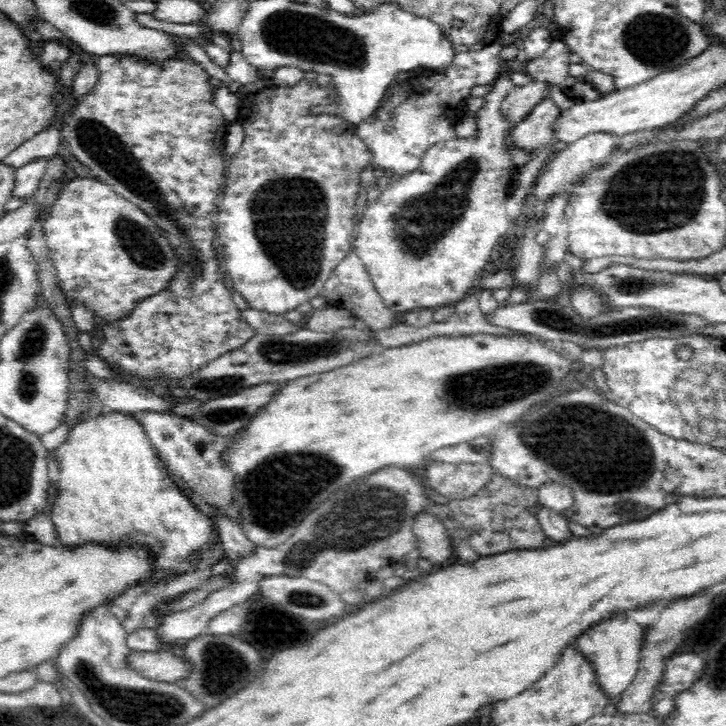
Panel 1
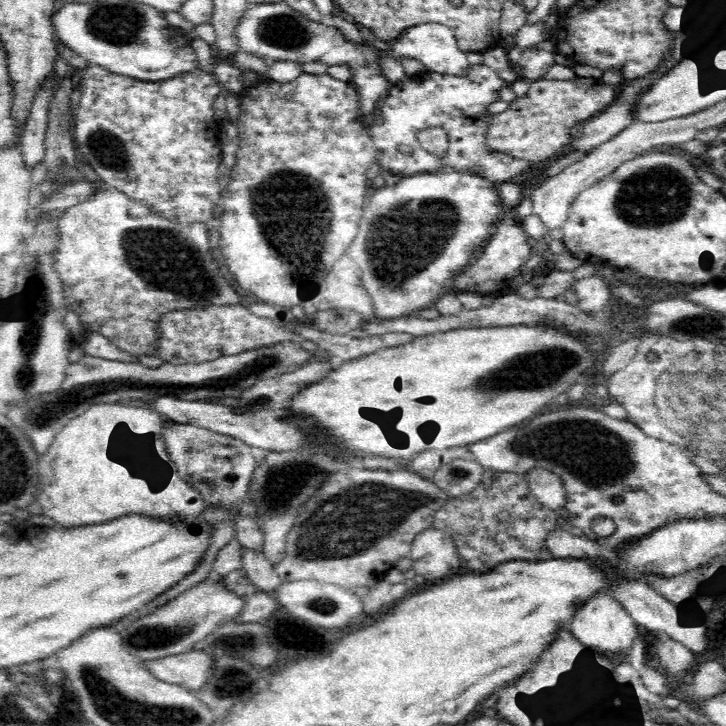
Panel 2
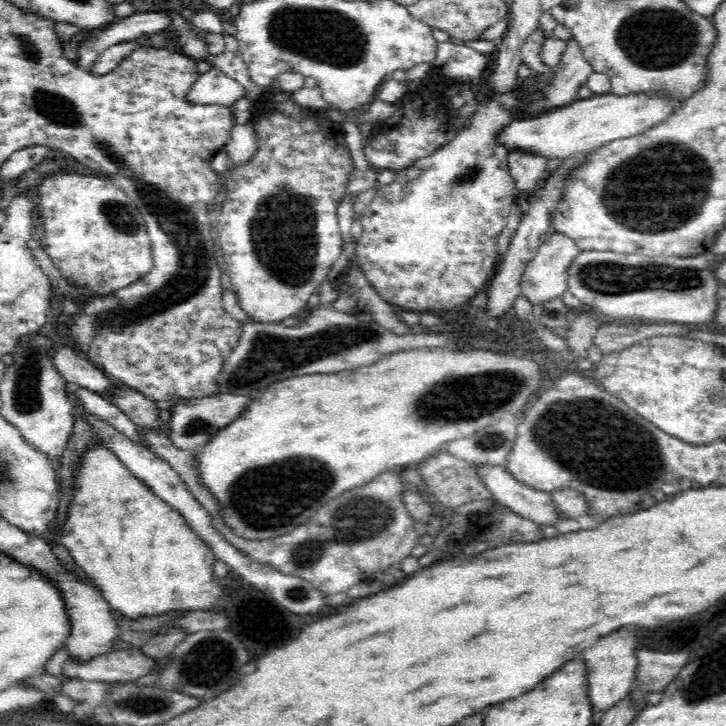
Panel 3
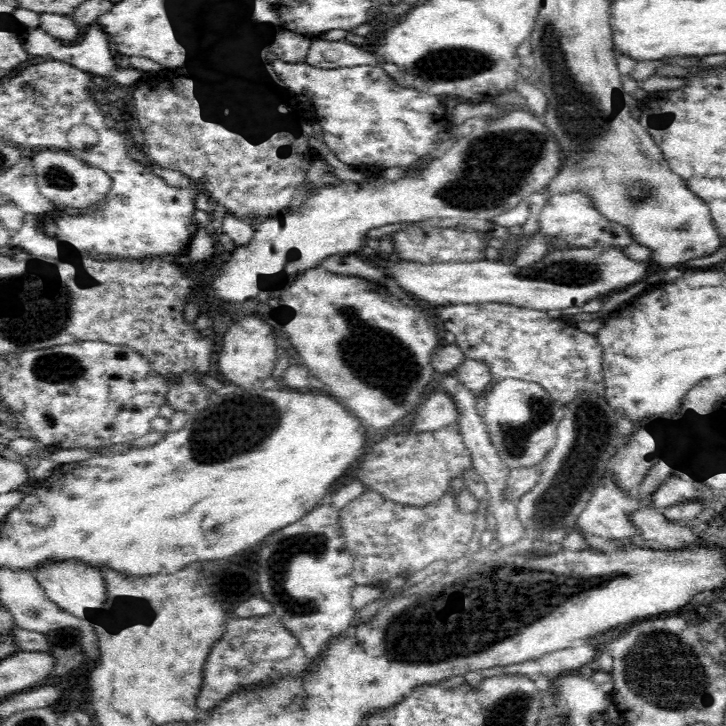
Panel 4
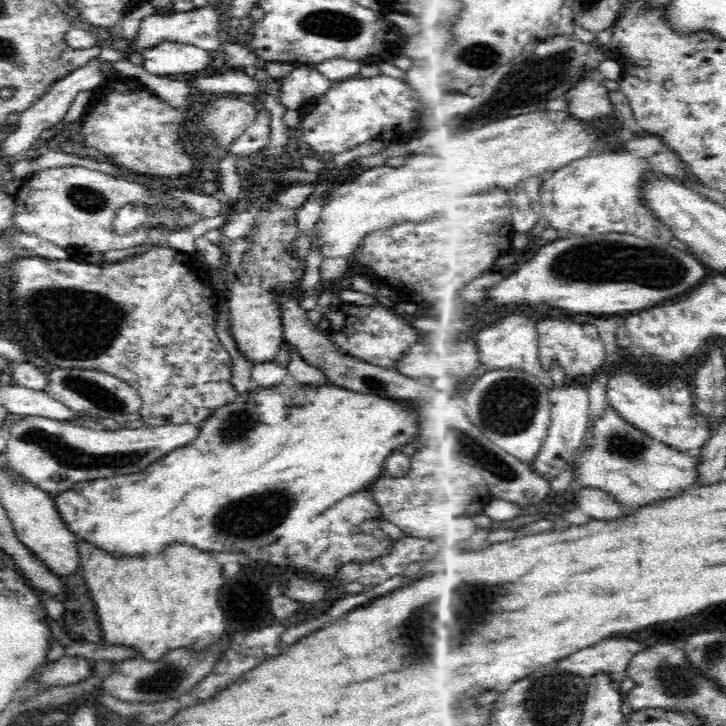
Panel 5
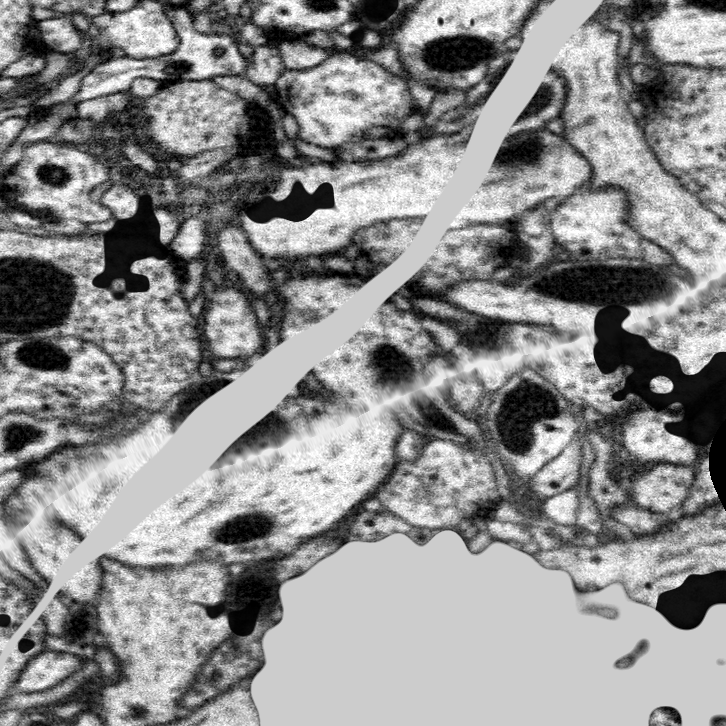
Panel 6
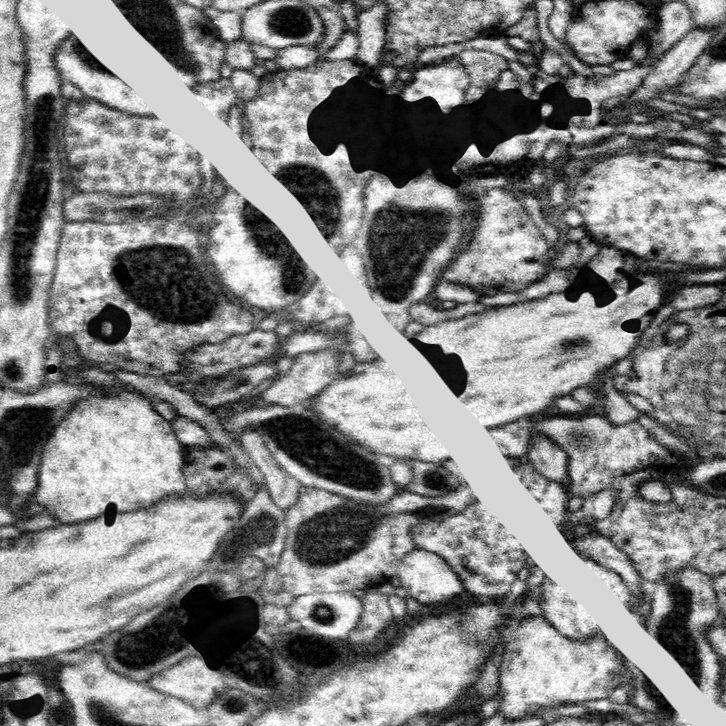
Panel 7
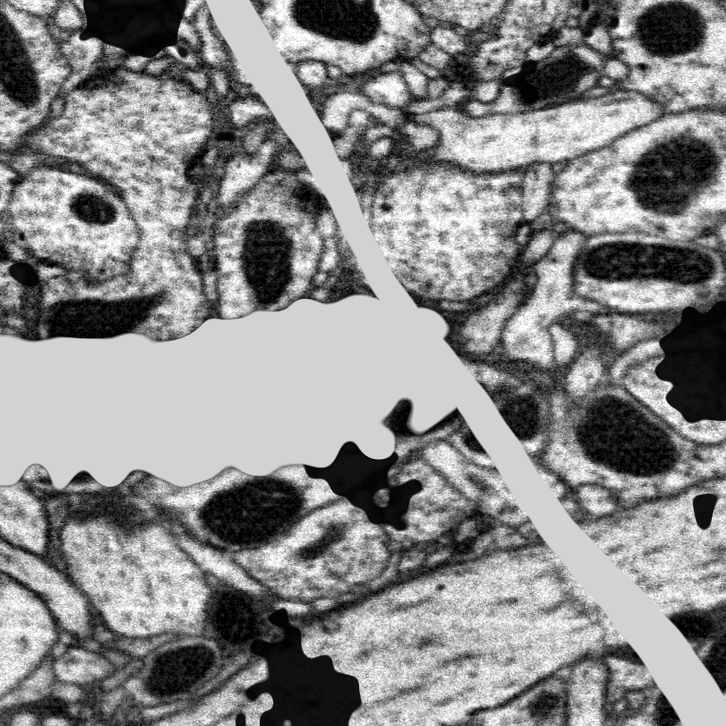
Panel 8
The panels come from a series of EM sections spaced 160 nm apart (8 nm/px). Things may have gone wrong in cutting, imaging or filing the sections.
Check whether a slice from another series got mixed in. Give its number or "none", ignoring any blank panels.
none

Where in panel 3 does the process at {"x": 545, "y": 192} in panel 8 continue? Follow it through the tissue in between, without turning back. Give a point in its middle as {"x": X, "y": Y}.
{"x": 527, "y": 169}

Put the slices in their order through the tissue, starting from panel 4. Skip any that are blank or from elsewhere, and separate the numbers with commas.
4, 6, 5, 8, 3, 1, 2, 7

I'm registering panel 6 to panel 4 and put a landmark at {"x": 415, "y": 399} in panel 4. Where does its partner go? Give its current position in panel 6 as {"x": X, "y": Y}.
{"x": 430, "y": 404}

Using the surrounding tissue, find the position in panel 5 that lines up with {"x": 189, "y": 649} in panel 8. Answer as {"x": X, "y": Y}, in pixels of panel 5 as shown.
{"x": 201, "y": 647}

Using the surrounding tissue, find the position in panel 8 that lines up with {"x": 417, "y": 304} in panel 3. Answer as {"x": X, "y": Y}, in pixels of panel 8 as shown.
{"x": 427, "y": 297}

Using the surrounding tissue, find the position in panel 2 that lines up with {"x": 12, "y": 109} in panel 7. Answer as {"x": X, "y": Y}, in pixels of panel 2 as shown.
{"x": 31, "y": 92}

